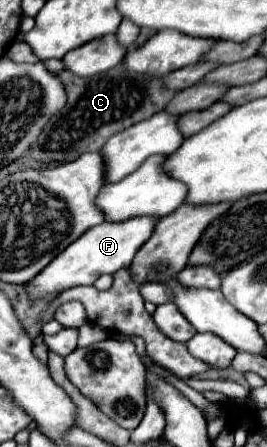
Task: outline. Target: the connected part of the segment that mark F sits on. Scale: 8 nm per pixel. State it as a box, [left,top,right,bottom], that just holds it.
[27,215,159,299]

